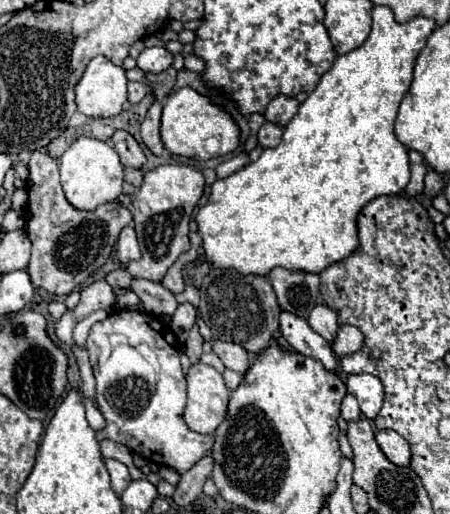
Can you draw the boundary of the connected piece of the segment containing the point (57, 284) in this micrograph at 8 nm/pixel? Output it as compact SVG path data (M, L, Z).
M33 151L29 159L27 195L27 233L33 243L27 271L33 285L53 295L69 295L97 271L109 259L119 231L133 219L131 211L117 201L99 205L93 211L73 209L59 183L59 161L43 151Z

